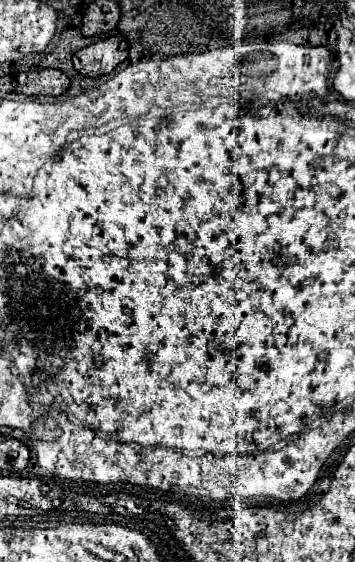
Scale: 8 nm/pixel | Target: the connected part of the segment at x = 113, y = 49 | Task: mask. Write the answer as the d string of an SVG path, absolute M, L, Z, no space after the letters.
M108 36L106 40L100 40L96 44L90 44L82 50L78 50L72 58L74 68L82 76L102 76L110 74L120 62L128 58L128 46L124 38L118 36Z

